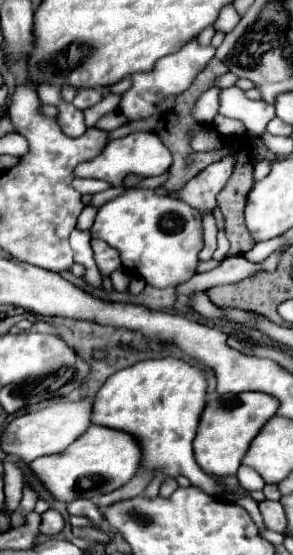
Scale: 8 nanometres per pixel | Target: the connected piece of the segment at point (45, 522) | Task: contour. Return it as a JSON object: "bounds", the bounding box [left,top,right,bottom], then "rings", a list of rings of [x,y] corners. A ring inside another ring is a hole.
{"bounds":[40,509,66,537],"rings":[[[48,509],[48,511],[42,515],[42,527],[40,527],[40,531],[50,537],[50,535],[58,535],[58,533],[64,529],[64,525],[66,525],[64,517],[62,517],[58,511]]]}

